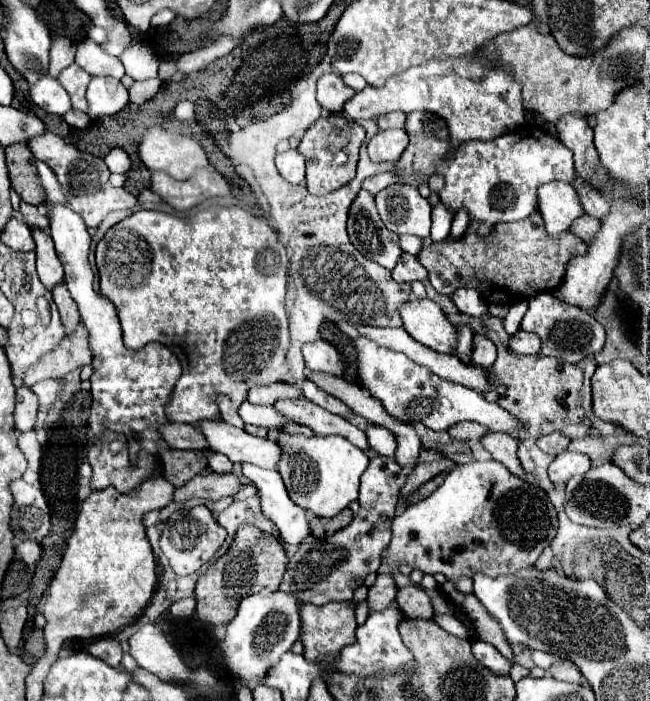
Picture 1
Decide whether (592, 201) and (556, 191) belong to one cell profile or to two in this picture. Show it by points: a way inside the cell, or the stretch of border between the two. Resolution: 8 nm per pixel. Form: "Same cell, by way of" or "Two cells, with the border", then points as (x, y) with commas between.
Two cells, with the border (573, 183), (573, 186), (577, 189), (577, 192), (579, 193), (583, 208), (585, 209), (586, 213)

